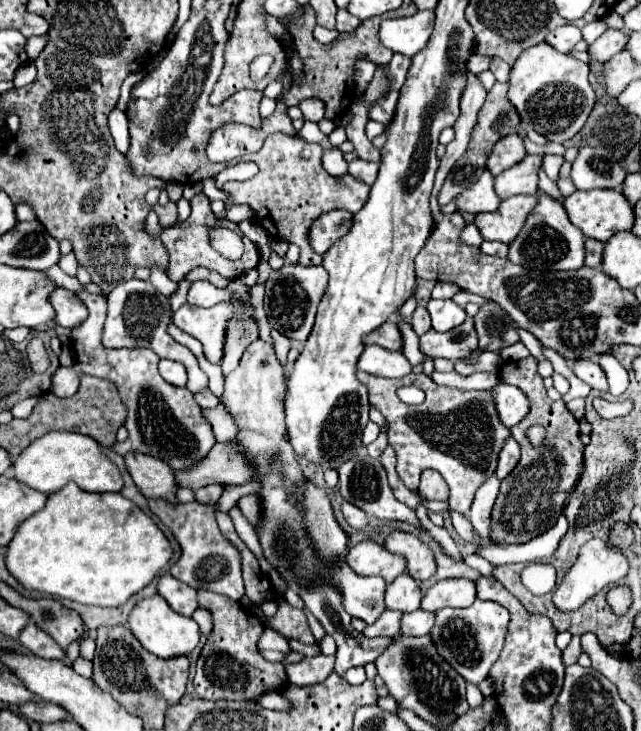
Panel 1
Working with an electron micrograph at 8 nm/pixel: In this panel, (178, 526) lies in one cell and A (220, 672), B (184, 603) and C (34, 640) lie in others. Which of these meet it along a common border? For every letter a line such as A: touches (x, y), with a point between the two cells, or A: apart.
A: touches (219, 593)
B: touches (182, 581)
C: apart

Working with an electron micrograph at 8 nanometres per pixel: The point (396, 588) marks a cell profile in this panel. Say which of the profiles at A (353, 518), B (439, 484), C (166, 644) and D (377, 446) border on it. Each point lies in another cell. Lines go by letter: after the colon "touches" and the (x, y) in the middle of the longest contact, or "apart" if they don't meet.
A: apart
B: apart
C: apart
D: apart

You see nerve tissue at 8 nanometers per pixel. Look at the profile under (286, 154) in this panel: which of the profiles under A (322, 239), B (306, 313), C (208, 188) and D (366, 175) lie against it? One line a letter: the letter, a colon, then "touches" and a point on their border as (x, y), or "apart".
A: touches (315, 219)
B: touches (309, 264)
C: touches (226, 192)
D: touches (358, 179)

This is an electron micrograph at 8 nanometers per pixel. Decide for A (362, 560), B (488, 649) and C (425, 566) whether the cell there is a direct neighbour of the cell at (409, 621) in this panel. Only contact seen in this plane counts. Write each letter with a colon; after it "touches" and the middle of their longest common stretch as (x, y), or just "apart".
A: apart
B: touches (432, 624)
C: apart

